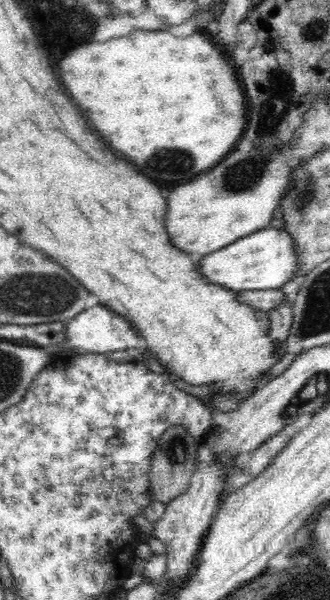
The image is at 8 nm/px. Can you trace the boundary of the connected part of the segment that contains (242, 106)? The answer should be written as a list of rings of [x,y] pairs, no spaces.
[[[161,27],[150,30],[139,28],[133,29],[127,35],[110,38],[104,42],[86,41],[76,49],[69,51],[66,57],[60,61],[59,77],[63,88],[80,105],[80,109],[84,109],[88,121],[100,133],[100,137],[110,145],[110,149],[114,149],[116,153],[126,157],[136,167],[146,165],[146,169],[142,173],[146,177],[150,177],[160,189],[172,189],[189,182],[188,179],[194,179],[200,173],[216,167],[232,150],[236,149],[244,127],[246,127],[246,97],[244,97],[240,81],[238,81],[239,73],[234,67],[231,56],[224,55],[223,51],[215,43],[212,43],[209,30],[206,29],[199,29],[188,37],[176,37]]]

